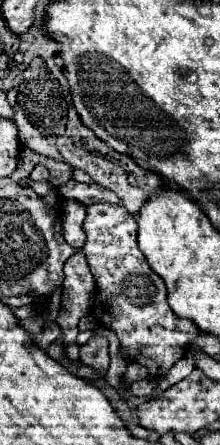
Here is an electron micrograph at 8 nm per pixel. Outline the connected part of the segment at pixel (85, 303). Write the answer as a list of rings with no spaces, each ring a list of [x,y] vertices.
[[[82,252],[70,256],[64,264],[64,294],[62,294],[62,312],[56,322],[64,330],[64,346],[70,360],[78,360],[78,320],[90,312],[92,292],[94,292],[94,276]]]

